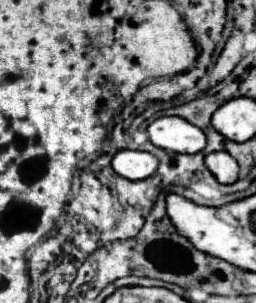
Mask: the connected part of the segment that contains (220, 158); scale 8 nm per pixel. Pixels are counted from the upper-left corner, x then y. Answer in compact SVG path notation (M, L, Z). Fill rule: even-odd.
M227 151L209 153L209 155L205 157L205 165L207 165L207 169L215 175L215 179L217 179L219 183L231 185L231 183L237 181L239 165L237 165L237 161L235 161Z

